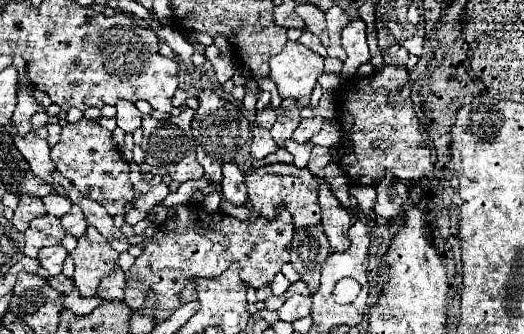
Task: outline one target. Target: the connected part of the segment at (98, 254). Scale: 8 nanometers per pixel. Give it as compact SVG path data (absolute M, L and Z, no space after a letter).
M88 226L86 234L78 238L70 258L74 260L72 280L80 296L94 296L102 278L118 270L118 252L94 226Z

